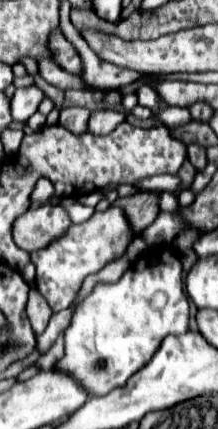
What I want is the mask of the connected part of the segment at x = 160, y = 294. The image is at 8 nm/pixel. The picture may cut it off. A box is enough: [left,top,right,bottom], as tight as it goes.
[55,247,189,397]

